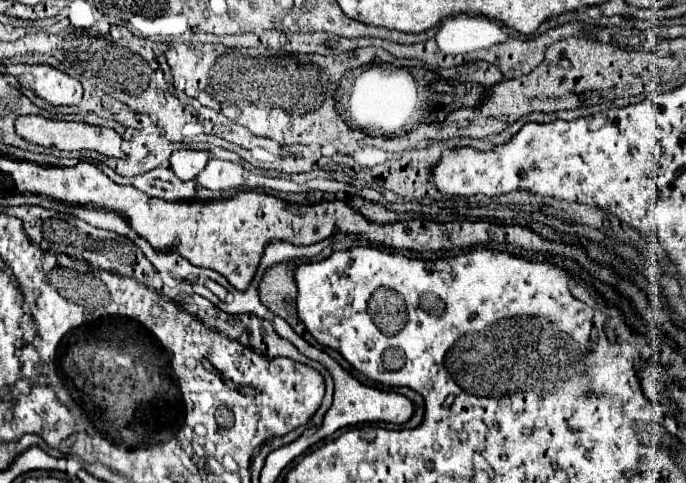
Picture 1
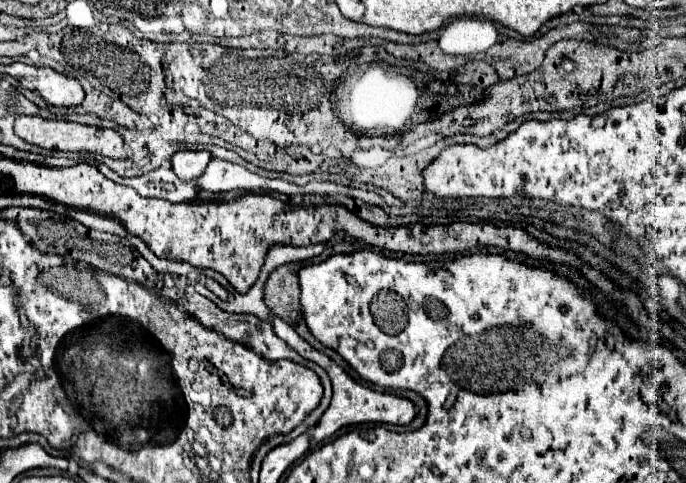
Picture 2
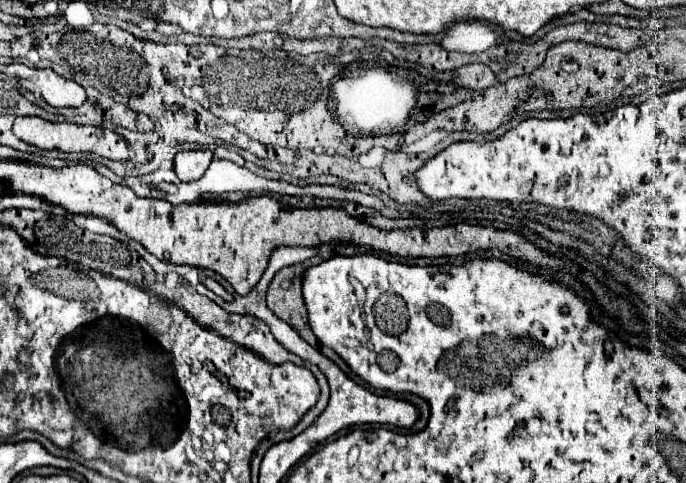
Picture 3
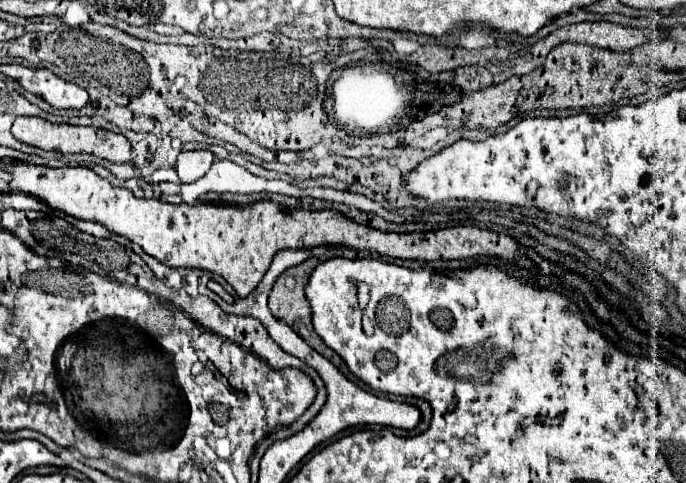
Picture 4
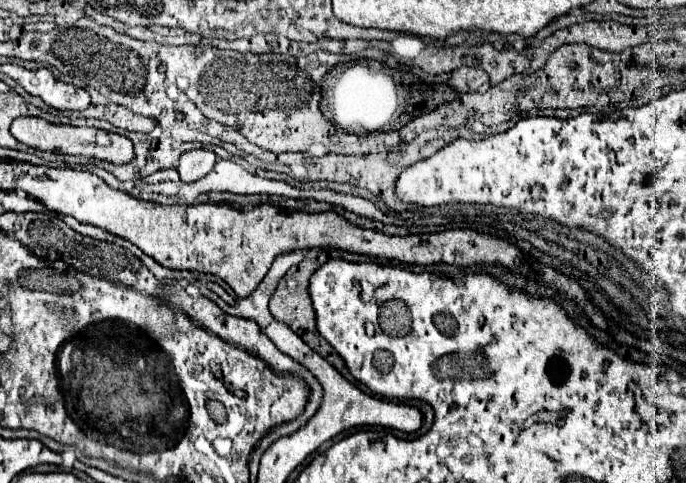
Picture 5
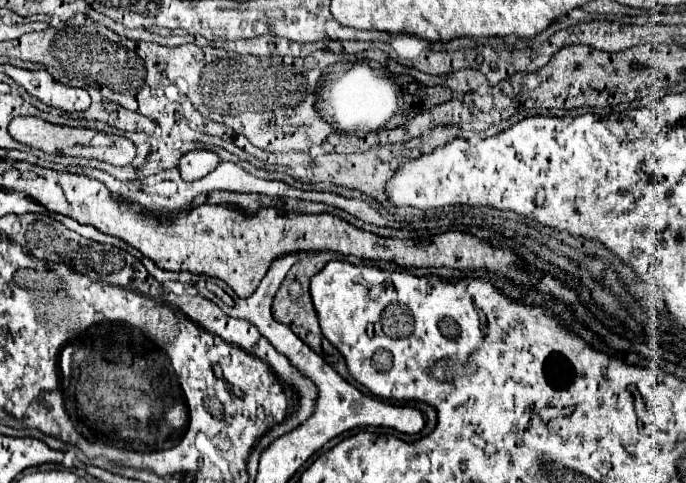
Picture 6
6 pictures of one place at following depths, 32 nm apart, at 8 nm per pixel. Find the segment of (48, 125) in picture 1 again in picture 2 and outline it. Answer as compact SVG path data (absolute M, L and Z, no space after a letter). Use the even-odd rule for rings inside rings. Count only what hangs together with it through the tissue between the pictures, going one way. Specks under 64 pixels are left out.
M20 116L16 120L14 132L26 142L36 144L40 148L56 148L56 150L66 150L66 152L86 150L86 152L96 152L96 154L110 156L110 158L126 158L122 136L108 128L86 126L86 124L76 124L76 122L56 122L56 120L46 120L40 116Z

